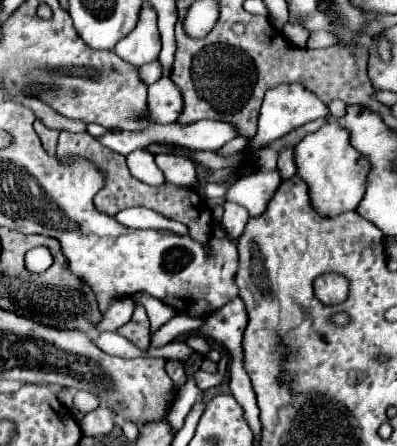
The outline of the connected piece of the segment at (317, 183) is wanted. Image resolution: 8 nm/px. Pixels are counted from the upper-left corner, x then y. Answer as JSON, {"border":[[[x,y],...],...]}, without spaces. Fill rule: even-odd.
{"border":[[[336,121],[326,123],[316,133],[306,135],[294,147],[294,163],[298,177],[302,177],[302,181],[310,187],[310,201],[314,201],[314,209],[318,209],[318,213],[326,213],[326,217],[356,209],[364,197],[370,165],[366,157],[352,147],[350,133]]]}

